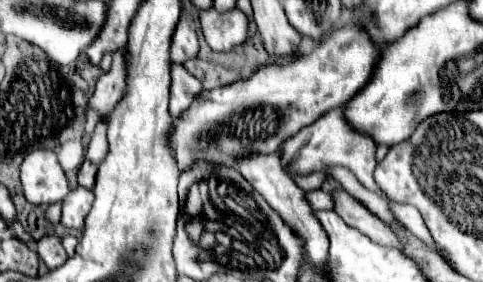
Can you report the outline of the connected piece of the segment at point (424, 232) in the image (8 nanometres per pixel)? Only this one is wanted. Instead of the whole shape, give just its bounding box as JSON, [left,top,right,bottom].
[390,202,434,246]

